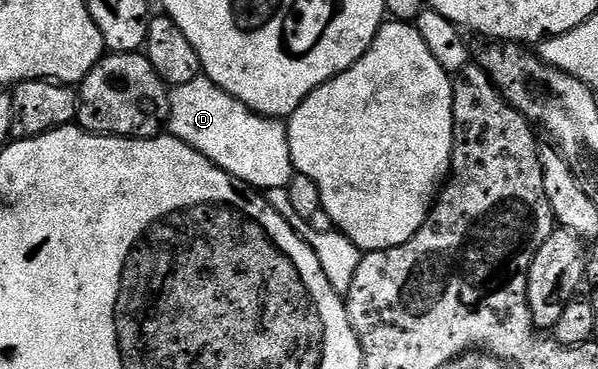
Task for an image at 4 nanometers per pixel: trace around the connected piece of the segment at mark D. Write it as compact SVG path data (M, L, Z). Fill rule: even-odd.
M205 77L193 79L188 85L170 91L169 134L184 141L205 162L215 163L229 178L238 179L262 193L289 187L296 174L286 129L283 120L258 115Z

